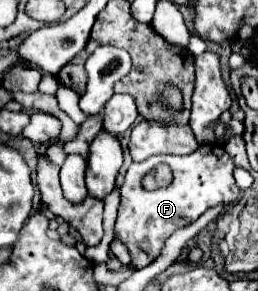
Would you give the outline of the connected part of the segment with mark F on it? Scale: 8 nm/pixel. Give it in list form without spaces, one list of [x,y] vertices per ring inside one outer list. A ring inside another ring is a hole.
[[[217,143],[213,145],[201,145],[191,155],[155,155],[141,163],[131,163],[125,181],[121,185],[121,205],[115,221],[115,237],[129,249],[131,263],[129,267],[133,271],[139,271],[153,263],[161,251],[165,241],[181,227],[187,227],[189,223],[197,221],[209,207],[215,207],[219,203],[231,205],[239,199],[241,191],[235,185],[233,179],[233,161],[225,153],[225,149]],[[165,163],[173,171],[173,181],[165,189],[145,191],[141,187],[141,177],[151,171],[155,165]]]

